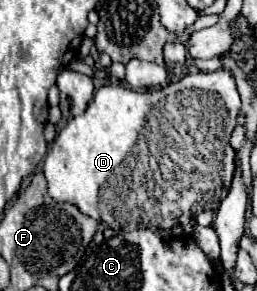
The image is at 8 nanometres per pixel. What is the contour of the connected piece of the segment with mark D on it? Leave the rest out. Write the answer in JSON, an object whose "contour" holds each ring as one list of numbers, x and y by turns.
{"contour":[[229,70,185,74,181,80,171,82,167,88,159,88,159,90,137,92,137,90,129,90,129,88,123,88,123,86,101,86,95,92,89,108,81,116,75,116,73,120,69,120,59,130,55,142,49,146,49,152,47,152,45,162,43,162,43,172,45,172,47,184,49,184,49,196,57,202,69,202,69,204,77,206,85,216,97,220,105,228,129,230,129,232,131,230,143,230,143,228,169,230,169,228,173,228,181,222,189,224,203,210,217,212,217,208,223,200,223,188,229,192,229,184,231,184,233,172,235,172,235,152,233,152,233,146,229,144,229,136,233,134,233,128,237,126,239,114,241,114,241,100,239,100,239,92,237,92,237,86,235,86,235,78,231,76]]}

